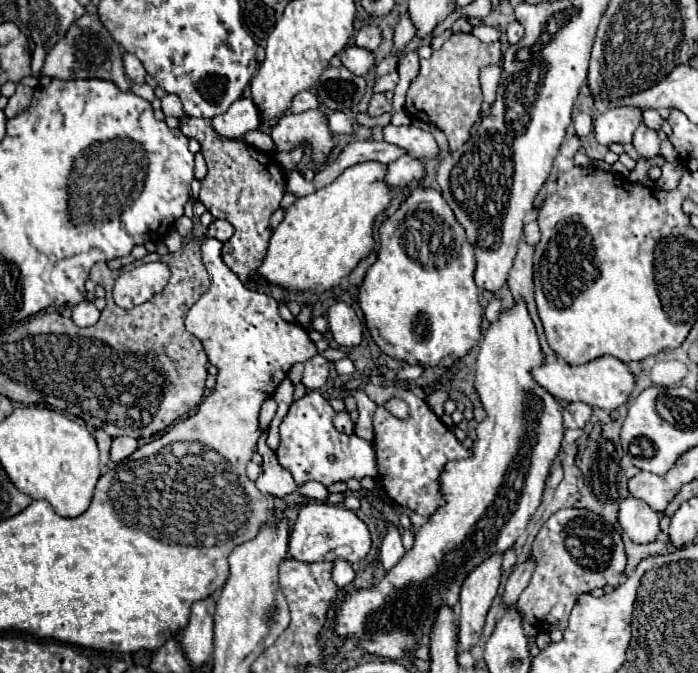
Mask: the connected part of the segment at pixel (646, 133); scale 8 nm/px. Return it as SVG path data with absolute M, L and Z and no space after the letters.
M639 125L639 129L635 131L635 137L633 137L633 145L635 149L639 151L641 157L655 157L659 155L659 149L661 149L661 141L657 137L657 133L653 129L649 129L647 125Z

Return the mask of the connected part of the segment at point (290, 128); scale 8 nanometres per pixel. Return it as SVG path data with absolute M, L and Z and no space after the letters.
M319 109L305 113L285 113L271 129L271 139L275 151L291 151L301 143L313 145L313 159L325 163L333 149L331 131L327 127L327 117Z

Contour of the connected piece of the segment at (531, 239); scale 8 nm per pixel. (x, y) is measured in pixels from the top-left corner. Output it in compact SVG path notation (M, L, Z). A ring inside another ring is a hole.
M533 221L533 223L529 223L529 225L525 225L525 231L523 231L523 235L525 235L525 241L527 241L527 245L531 245L531 247L535 247L537 243L539 243L539 227L537 227L537 223Z

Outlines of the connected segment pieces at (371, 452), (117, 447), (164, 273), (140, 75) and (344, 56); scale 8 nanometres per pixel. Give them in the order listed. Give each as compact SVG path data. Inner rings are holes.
M307 391L305 397L291 403L289 413L283 417L279 425L279 447L275 451L281 467L285 467L297 485L305 485L309 481L319 481L323 485L333 485L337 481L347 481L351 477L377 477L375 449L356 434L343 435L333 427L333 417L337 413L329 405L329 401L319 391Z
M115 437L113 445L111 445L111 461L119 463L119 461L127 459L137 447L139 447L137 439L133 439L133 437Z
M161 261L143 263L131 271L121 273L113 289L113 299L119 307L125 309L141 305L160 293L167 285L170 276L167 263Z
M125 53L123 63L125 63L125 73L127 73L129 81L133 81L133 83L145 83L145 67L143 67L143 63L135 55Z
M357 45L343 49L339 57L343 61L343 67L347 67L353 75L367 75L373 67L373 53Z

